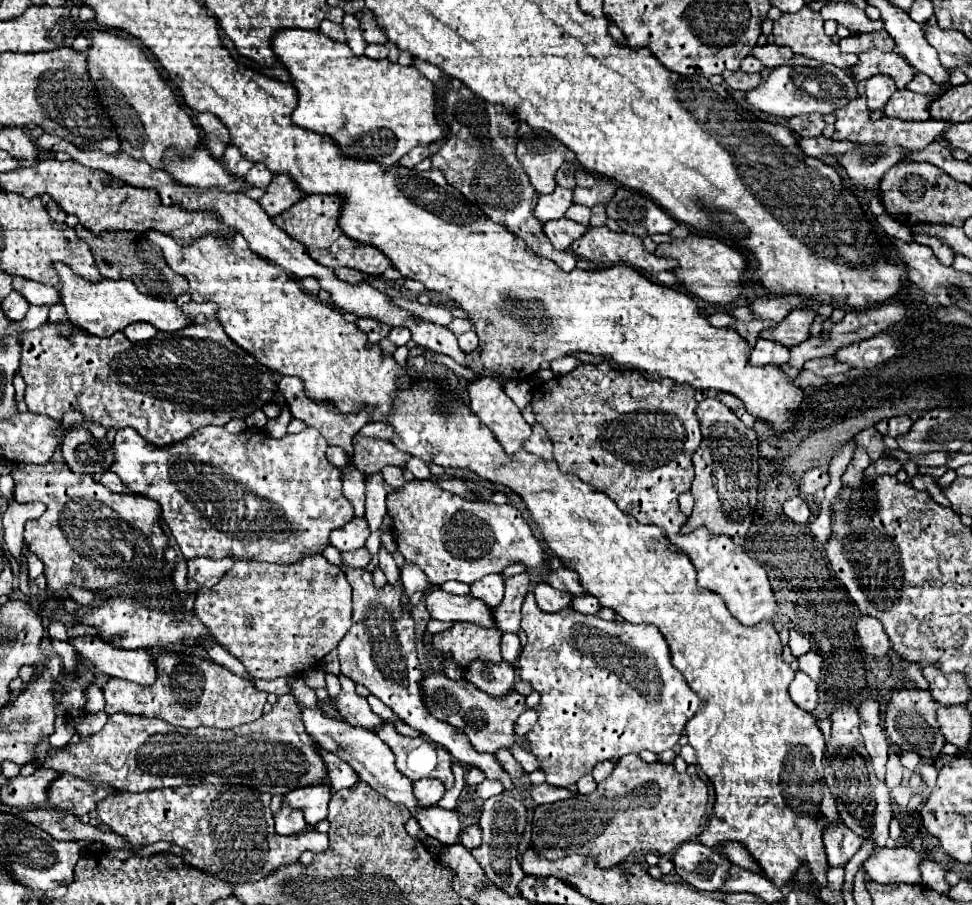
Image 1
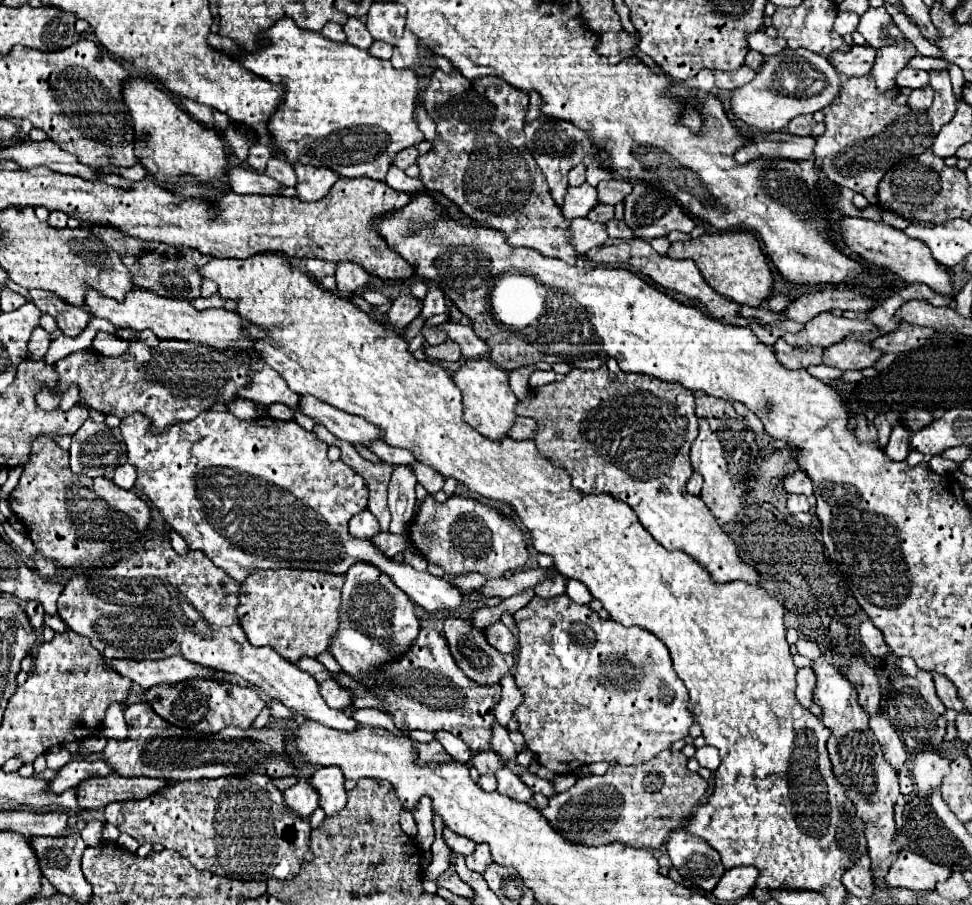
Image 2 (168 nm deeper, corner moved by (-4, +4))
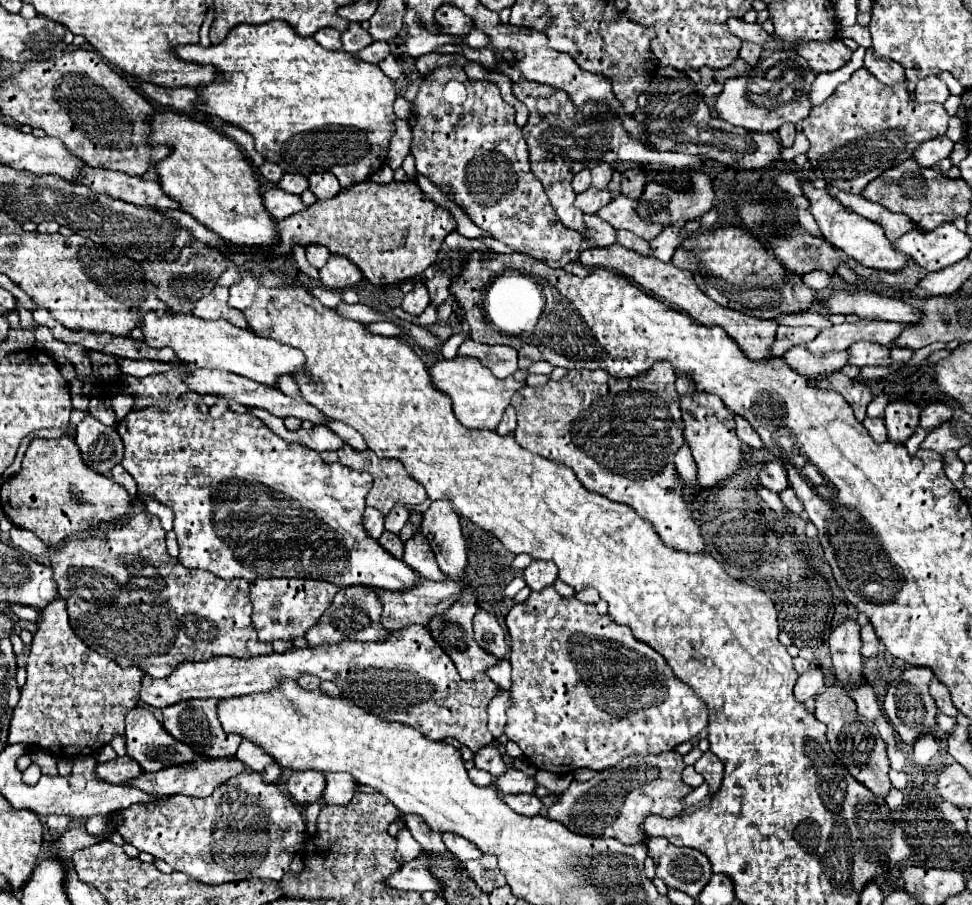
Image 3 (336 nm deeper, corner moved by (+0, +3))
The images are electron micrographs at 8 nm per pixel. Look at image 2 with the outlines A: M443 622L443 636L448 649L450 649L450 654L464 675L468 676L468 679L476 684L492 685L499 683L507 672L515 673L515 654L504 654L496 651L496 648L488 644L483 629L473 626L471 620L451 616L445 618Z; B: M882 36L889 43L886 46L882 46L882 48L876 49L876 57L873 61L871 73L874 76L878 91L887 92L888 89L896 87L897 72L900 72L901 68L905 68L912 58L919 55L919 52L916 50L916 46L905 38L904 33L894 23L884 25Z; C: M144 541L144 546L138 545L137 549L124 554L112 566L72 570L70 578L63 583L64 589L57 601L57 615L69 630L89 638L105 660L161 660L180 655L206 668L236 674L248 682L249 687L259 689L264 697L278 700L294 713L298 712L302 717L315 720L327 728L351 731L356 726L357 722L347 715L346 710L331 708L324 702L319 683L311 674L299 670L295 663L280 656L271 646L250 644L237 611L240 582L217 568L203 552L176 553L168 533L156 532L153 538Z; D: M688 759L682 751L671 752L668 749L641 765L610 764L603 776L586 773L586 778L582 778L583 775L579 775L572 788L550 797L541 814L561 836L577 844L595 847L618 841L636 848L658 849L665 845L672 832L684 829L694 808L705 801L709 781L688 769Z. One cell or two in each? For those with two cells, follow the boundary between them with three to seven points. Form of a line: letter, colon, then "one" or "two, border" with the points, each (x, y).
A: one
B: one
C: one
D: one

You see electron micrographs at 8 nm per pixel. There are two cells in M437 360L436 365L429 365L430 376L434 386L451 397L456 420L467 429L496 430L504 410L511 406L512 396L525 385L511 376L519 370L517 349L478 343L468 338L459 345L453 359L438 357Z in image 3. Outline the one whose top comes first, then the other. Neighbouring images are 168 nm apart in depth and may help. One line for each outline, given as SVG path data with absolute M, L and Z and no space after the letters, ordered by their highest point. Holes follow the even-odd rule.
M468 338L459 345L457 355L477 357L498 378L509 377L519 370L517 349L509 346L488 345Z
M456 355L453 359L438 357L438 363L430 363L429 372L432 382L440 392L447 393L452 400L456 420L467 429L496 430L504 410L511 406L512 396L524 387L514 377L498 378L477 357Z

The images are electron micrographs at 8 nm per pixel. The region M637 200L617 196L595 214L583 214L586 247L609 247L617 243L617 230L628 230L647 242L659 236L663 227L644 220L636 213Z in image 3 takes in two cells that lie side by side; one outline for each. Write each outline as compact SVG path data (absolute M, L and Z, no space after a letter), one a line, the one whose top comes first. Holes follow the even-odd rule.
M620 194L611 203L598 210L595 215L610 223L614 230L628 230L651 242L654 237L659 236L663 227L641 218L636 213L635 207L637 207L637 200Z
M583 214L585 236L583 236L586 247L609 247L617 243L616 232L610 223L600 219L595 214Z

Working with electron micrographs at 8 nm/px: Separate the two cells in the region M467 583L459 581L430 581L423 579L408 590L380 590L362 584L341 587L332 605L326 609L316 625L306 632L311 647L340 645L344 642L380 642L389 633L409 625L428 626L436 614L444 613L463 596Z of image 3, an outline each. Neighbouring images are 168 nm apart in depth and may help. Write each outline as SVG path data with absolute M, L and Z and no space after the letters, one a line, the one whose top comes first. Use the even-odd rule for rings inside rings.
M423 579L416 586L408 590L391 590L377 589L377 596L381 599L381 626L396 632L399 629L408 628L409 625L428 626L429 621L436 614L444 613L452 604L457 603L460 596L463 596L467 583L459 581L430 581Z
M362 584L341 587L332 605L326 609L316 625L306 632L305 638L311 647L340 645L344 642L380 642L389 637L391 631L381 626L381 599L377 588Z

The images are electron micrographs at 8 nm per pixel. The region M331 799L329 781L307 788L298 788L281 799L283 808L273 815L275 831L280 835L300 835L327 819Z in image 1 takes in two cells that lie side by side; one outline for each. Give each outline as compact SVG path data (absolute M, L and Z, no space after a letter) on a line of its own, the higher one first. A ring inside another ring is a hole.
M329 781L307 788L298 788L281 799L281 805L293 808L304 815L308 828L315 828L321 820L327 819L331 799Z
M283 806L278 814L273 815L273 819L275 821L275 831L280 835L296 836L308 829L304 815L287 806Z

